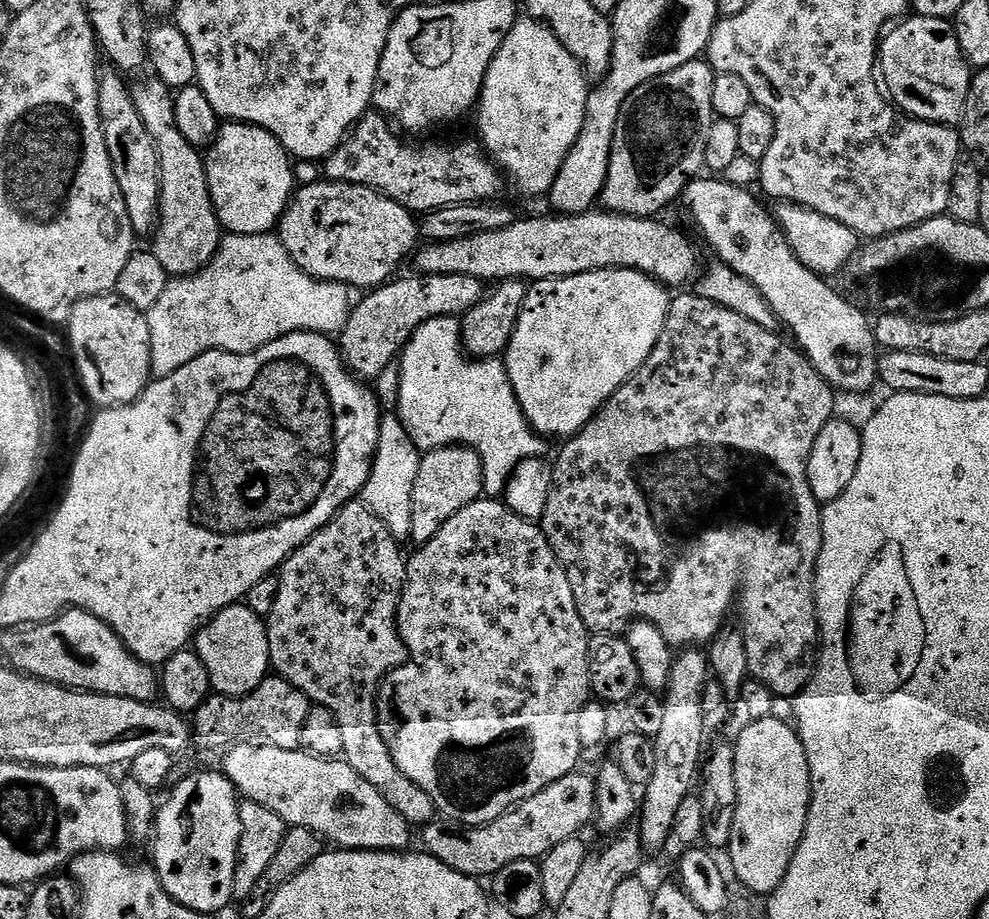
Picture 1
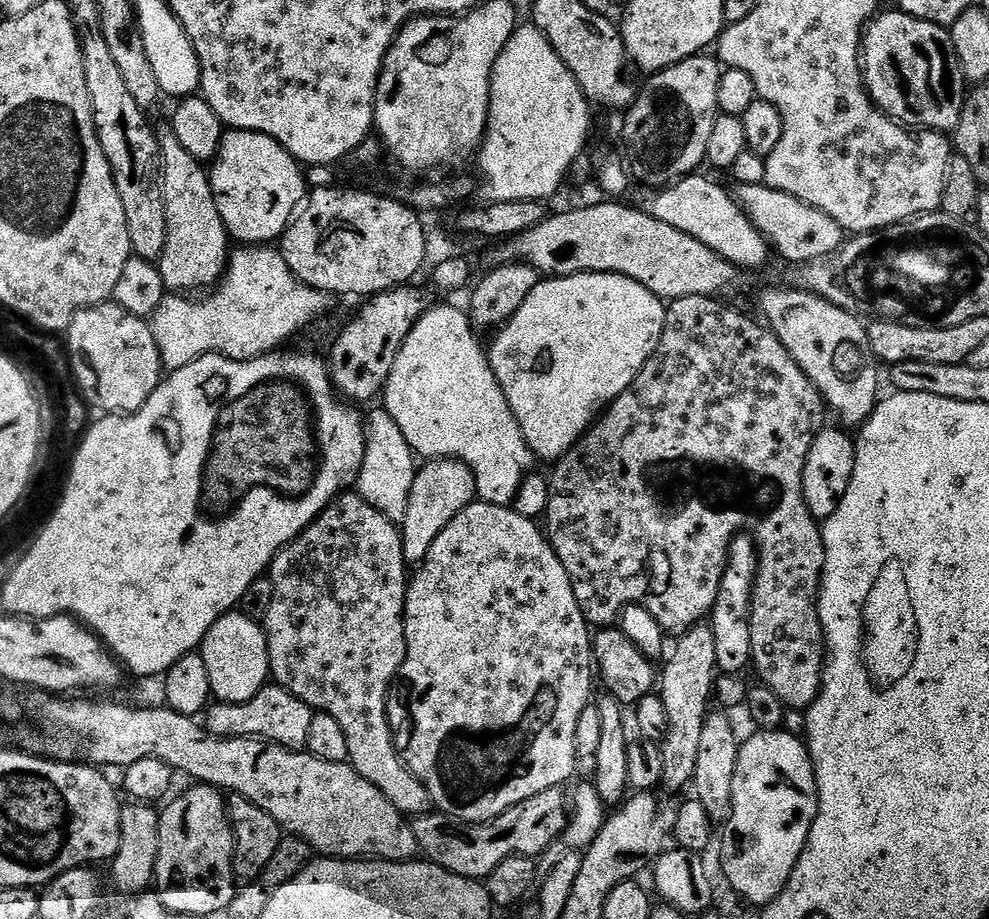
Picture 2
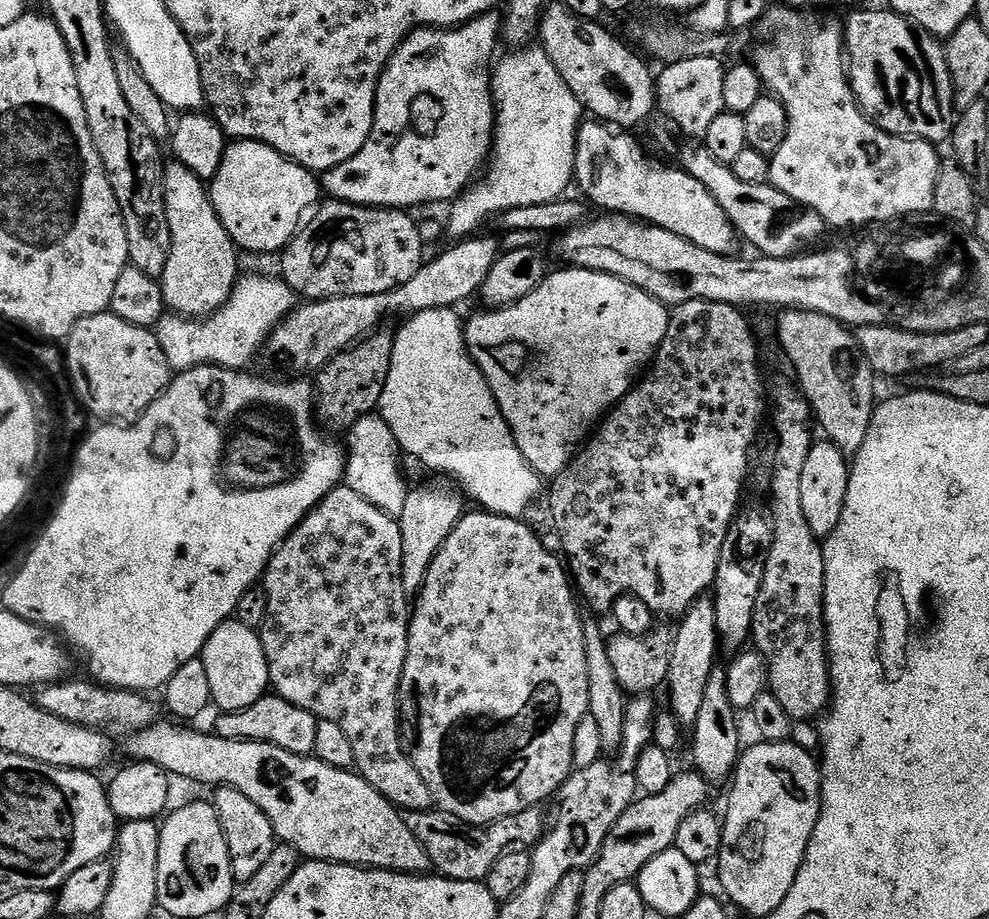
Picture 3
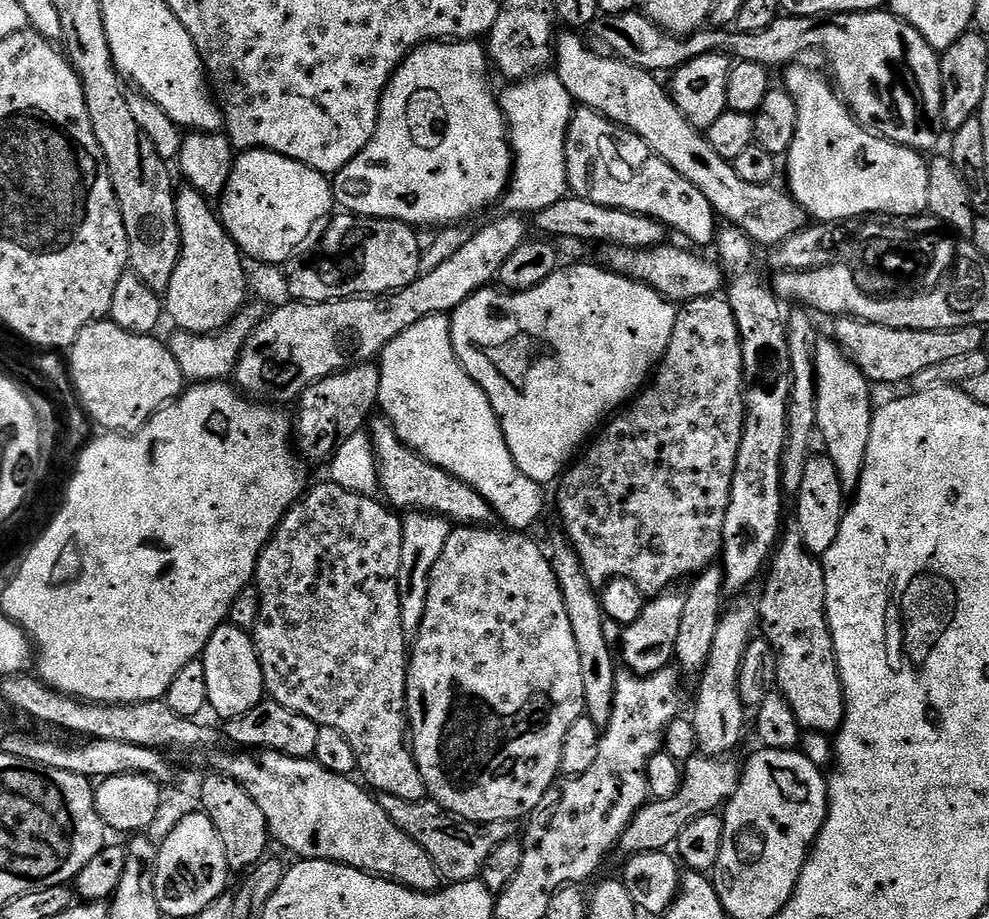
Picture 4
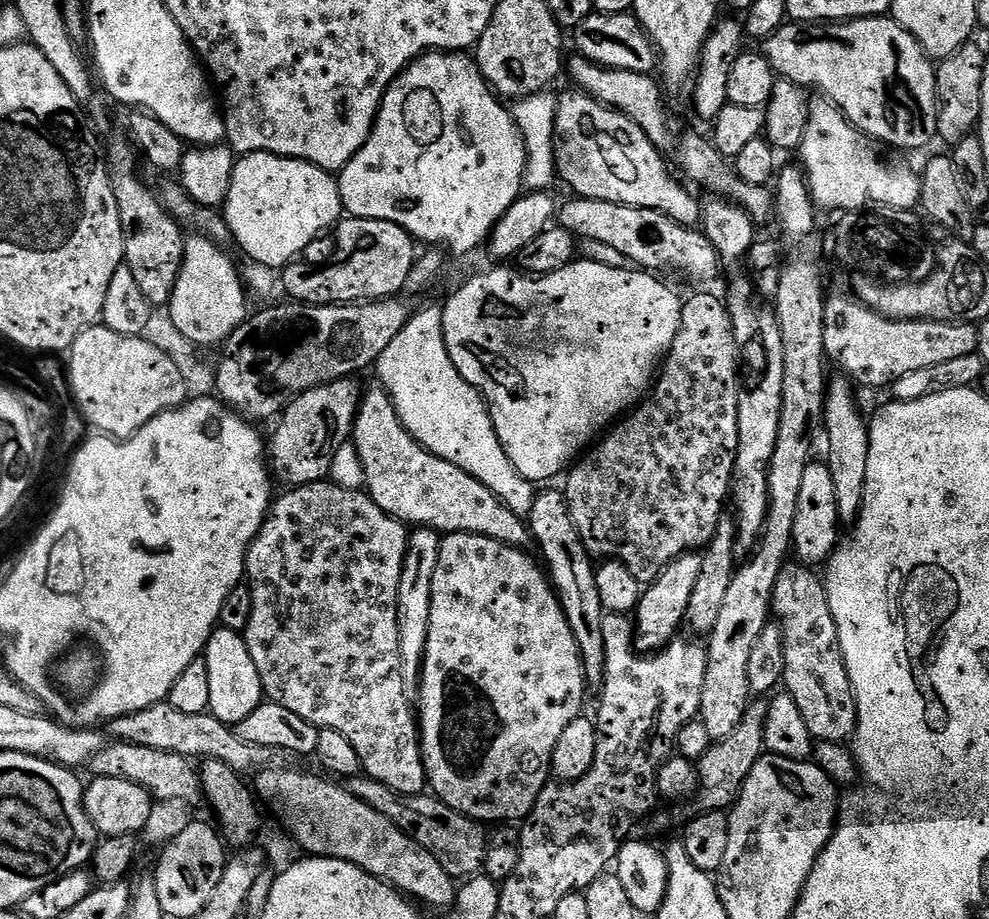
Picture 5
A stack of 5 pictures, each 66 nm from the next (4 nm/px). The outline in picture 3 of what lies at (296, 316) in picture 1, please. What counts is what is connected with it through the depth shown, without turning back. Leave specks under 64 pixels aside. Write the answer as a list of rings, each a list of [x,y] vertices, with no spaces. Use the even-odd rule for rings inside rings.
[[[241,275],[237,279],[234,290],[228,301],[221,306],[220,311],[207,318],[189,318],[175,314],[166,314],[160,319],[154,331],[162,352],[166,354],[166,362],[173,373],[188,372],[191,368],[200,368],[203,364],[215,364],[218,368],[235,368],[244,370],[249,367],[252,359],[261,355],[264,343],[271,336],[274,329],[279,328],[281,322],[297,307],[298,297],[284,279],[272,276]]]

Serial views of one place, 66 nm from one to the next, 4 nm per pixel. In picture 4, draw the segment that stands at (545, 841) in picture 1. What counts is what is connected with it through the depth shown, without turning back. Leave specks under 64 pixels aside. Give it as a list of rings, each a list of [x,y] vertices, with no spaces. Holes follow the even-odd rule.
[[[379,793],[378,799],[382,810],[390,814],[394,826],[414,838],[414,842],[418,842],[418,846],[422,846],[422,850],[430,854],[441,877],[448,882],[477,879],[486,858],[490,858],[490,854],[494,854],[494,850],[502,846],[502,842],[513,839],[518,832],[515,820],[475,824],[461,816],[453,816],[451,812],[438,810],[436,801],[431,798],[406,802],[402,798],[394,798],[394,794]]]

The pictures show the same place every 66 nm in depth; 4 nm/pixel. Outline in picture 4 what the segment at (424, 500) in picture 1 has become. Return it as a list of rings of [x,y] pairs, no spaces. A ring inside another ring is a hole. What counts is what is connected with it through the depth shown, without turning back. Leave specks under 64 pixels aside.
[[[408,510],[403,513],[402,562],[398,566],[398,602],[402,606],[402,626],[404,635],[412,638],[420,631],[422,618],[426,614],[426,594],[430,594],[430,570],[446,546],[446,538],[453,525],[435,512]]]

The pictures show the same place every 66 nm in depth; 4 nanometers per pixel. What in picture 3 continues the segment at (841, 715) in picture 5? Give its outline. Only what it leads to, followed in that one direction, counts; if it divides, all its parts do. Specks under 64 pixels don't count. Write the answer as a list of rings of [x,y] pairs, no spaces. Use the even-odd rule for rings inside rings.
[[[799,391],[782,393],[776,400],[776,436],[780,439],[780,449],[776,452],[776,481],[772,484],[772,545],[751,635],[755,651],[767,656],[770,661],[770,691],[785,708],[786,714],[790,714],[792,721],[815,721],[821,714],[827,713],[832,699],[828,633],[824,627],[824,550],[821,537],[810,530],[806,514],[802,514],[802,466],[806,466],[806,454],[810,454],[814,443],[812,428],[814,432],[812,405]]]

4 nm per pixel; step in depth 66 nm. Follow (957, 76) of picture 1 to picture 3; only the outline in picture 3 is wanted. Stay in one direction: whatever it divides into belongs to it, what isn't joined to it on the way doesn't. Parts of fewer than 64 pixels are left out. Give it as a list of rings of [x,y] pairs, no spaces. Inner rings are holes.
[[[891,10],[885,12],[856,12],[849,18],[848,24],[843,25],[844,46],[846,49],[846,63],[848,65],[848,80],[852,83],[852,89],[856,95],[857,102],[860,103],[860,109],[873,120],[882,130],[886,130],[895,136],[911,136],[914,140],[929,140],[932,144],[940,146],[942,142],[951,141],[952,125],[956,123],[958,116],[954,111],[952,102],[952,79],[950,78],[950,66],[946,66],[946,54],[944,53],[944,44],[937,37],[928,32],[922,32],[915,27],[910,20],[896,15]]]

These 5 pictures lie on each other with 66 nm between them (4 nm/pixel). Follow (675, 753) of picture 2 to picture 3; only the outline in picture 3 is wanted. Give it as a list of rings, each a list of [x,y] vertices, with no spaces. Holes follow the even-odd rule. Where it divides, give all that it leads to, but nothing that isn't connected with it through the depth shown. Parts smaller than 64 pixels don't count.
[[[711,595],[699,596],[679,617],[676,636],[671,637],[670,670],[666,693],[670,710],[681,722],[691,726],[698,718],[698,710],[702,710],[702,694],[706,694],[706,682],[710,682],[710,674],[718,666],[716,651],[721,651],[720,635],[718,634],[718,614],[714,610],[714,599]]]

